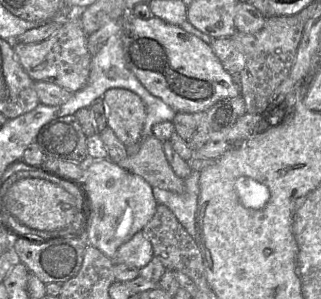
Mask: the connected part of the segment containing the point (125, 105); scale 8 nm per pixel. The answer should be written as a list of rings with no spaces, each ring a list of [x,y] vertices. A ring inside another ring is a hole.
[[[111,88],[102,100],[108,110],[108,127],[117,138],[125,146],[140,141],[146,119],[146,107],[141,97],[125,88]]]

